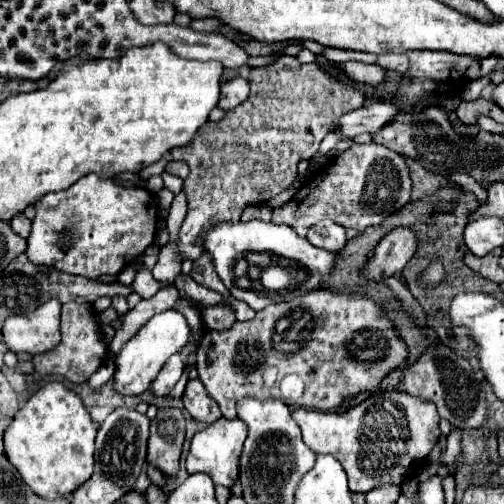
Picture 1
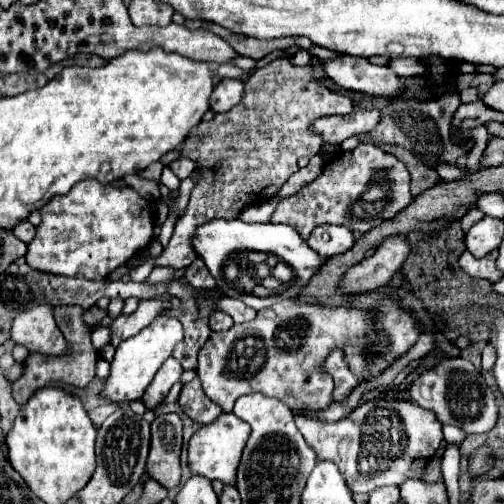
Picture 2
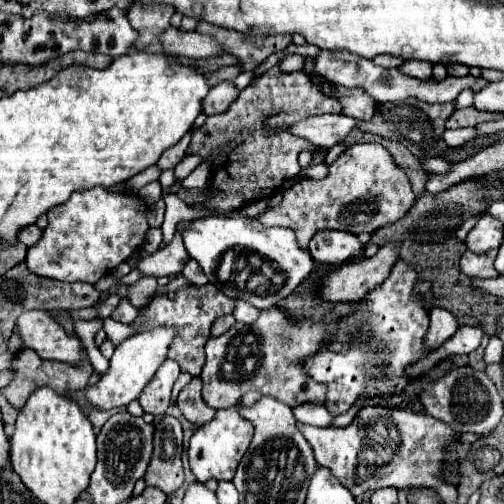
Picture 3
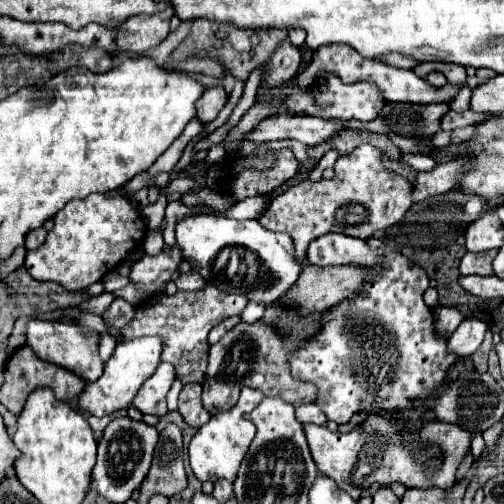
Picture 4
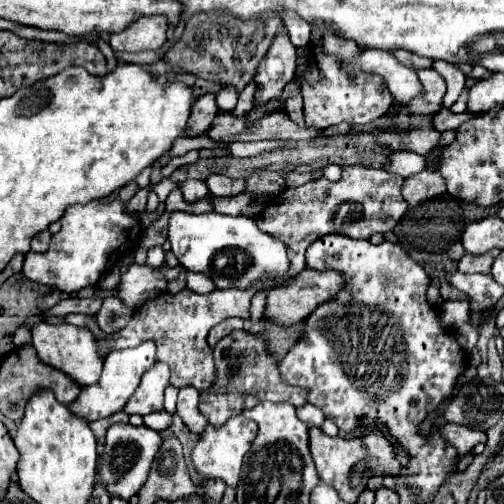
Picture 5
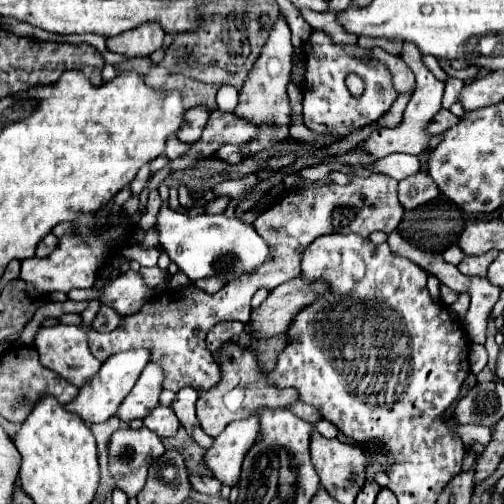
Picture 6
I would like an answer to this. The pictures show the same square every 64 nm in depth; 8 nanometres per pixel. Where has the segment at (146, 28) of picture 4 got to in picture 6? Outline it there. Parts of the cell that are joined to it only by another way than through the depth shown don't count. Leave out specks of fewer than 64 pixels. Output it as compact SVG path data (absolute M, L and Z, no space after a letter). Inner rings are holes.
M146 22L134 30L122 32L114 38L106 38L106 46L110 52L124 54L128 58L150 56L158 48L162 48L164 32L158 22Z

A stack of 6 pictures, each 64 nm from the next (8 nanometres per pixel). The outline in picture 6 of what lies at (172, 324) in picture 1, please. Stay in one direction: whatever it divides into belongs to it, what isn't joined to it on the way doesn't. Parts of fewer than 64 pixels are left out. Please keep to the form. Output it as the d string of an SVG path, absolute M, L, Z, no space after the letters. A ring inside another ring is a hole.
M144 348L140 350L128 350L128 352L120 352L110 356L100 372L96 372L96 376L92 376L92 380L88 380L82 388L80 394L66 404L66 408L74 414L78 414L86 424L98 424L98 422L106 422L110 416L116 414L118 406L122 404L122 400L128 396L128 392L132 390L132 386L136 384L142 368L148 364L148 352Z

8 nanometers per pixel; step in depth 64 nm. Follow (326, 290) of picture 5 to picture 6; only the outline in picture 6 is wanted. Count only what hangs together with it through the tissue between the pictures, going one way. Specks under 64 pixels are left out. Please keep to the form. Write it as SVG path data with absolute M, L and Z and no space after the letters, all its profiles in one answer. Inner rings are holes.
M302 278L288 280L274 288L270 296L250 314L248 326L254 338L270 338L284 334L288 330L288 322L292 322L292 316L308 306L318 292L324 292L324 282L306 284Z

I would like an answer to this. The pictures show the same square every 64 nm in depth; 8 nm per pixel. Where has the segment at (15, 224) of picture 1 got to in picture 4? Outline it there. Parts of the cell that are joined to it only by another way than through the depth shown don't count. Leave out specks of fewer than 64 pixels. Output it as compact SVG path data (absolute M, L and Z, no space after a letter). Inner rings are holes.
M46 228L32 230L32 232L26 236L26 250L38 250L38 248L40 248L40 244L44 244L46 234L48 234L48 230L46 230Z

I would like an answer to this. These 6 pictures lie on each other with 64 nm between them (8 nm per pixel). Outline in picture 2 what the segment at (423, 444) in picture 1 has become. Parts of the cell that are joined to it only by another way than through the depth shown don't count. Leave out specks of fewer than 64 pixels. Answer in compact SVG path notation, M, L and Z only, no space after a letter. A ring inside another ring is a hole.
M402 400L364 402L348 418L342 418L342 420L332 422L332 424L318 422L318 420L304 418L304 416L296 416L296 426L302 432L304 440L314 448L318 460L330 460L338 466L340 474L346 480L346 486L354 494L372 492L372 490L376 490L380 486L388 486L388 484L400 486L408 478L422 478L428 460L436 454L436 450L440 448L440 444L444 440L442 424L436 420L436 416L432 416L432 412L420 408L416 402L402 402Z

